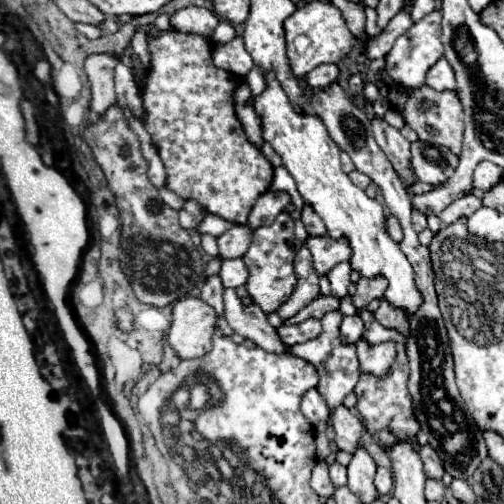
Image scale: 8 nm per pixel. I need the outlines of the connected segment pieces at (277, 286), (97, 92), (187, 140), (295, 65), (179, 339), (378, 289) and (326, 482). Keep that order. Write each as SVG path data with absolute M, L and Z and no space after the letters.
M281 213L269 227L259 227L251 233L251 245L247 253L241 257L249 269L247 291L265 313L277 311L281 303L285 303L297 285L297 275L293 271L293 259L301 249L301 241L295 237L293 219L287 213Z
M91 53L85 59L85 73L91 85L91 109L99 115L117 101L113 69L121 61L119 53Z
M151 29L149 51L151 51L151 69L147 73L145 85L141 89L143 105L147 109L145 129L149 131L159 157L167 171L167 187L181 195L183 199L195 199L213 215L219 215L231 223L245 225L251 205L257 201L261 193L265 193L273 179L273 165L265 159L259 147L247 141L245 131L235 115L233 91L237 81L231 73L213 65L211 53L213 45L199 37L187 35L179 31L159 33Z
M311 1L305 7L297 9L293 15L285 19L285 37L287 37L287 59L291 73L295 77L307 75L311 69L323 63L337 63L353 49L353 35L347 29L343 17L339 17L339 9L331 3Z
M185 297L173 307L167 341L181 359L203 357L211 351L217 319L217 313L207 303L197 297Z
M377 275L377 277L361 277L357 281L357 293L353 295L353 303L359 309L365 309L369 301L381 299L387 289L387 279Z
M317 461L317 465L313 467L311 487L313 487L313 491L315 491L317 495L321 495L321 497L329 497L329 495L335 491L335 487L333 487L333 483L331 483L331 479L329 479L329 467L327 467L325 461Z

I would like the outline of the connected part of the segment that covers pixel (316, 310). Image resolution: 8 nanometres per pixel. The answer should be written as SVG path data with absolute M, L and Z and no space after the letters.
M319 295L319 297L313 299L309 305L305 305L297 315L285 319L285 325L297 325L297 323L301 323L301 321L305 321L305 319L309 319L309 317L321 319L325 313L337 311L337 309L339 309L339 299L335 299L335 297L331 297L331 295L329 295L329 297Z

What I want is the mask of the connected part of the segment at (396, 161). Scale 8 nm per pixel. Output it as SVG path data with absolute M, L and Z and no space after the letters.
M373 117L371 123L373 123L375 141L387 153L389 161L395 165L395 169L401 175L403 183L413 183L415 177L411 177L411 171L407 169L407 153L411 153L409 151L409 141L401 135L399 129L391 127L385 119Z

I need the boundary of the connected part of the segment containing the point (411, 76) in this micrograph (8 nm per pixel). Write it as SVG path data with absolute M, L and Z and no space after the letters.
M433 11L433 13L425 15L423 19L419 19L417 23L413 23L413 27L409 31L405 31L395 41L391 51L385 55L385 71L393 79L393 83L397 83L401 87L409 87L409 89L415 89L415 87L425 83L427 69L431 69L435 65L435 61L439 57L443 57L441 25L439 25L439 21L441 21L441 13Z

